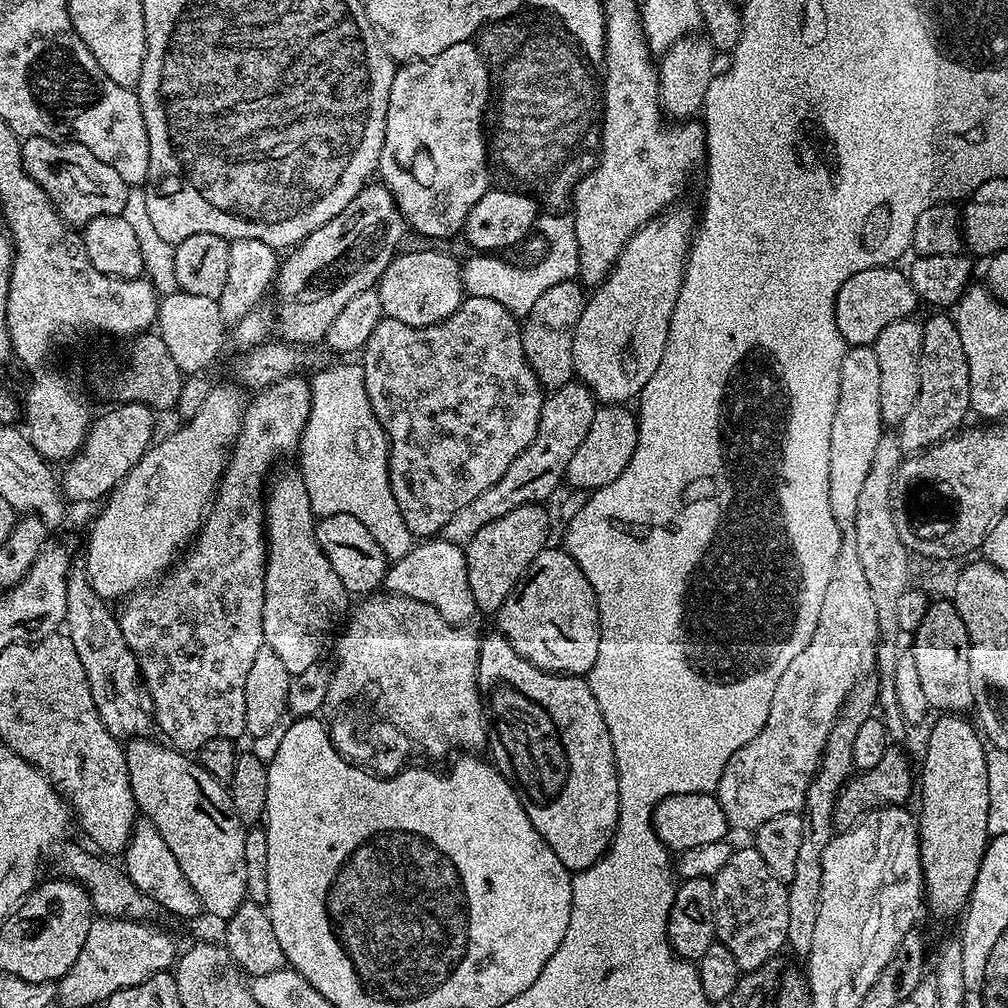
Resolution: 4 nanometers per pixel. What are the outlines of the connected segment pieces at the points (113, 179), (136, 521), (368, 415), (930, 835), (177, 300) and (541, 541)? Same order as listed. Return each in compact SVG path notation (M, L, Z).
M29 136L21 143L20 149L26 174L30 174L30 178L34 178L34 182L48 192L52 205L66 223L83 226L99 216L118 216L123 213L128 183L122 180L122 175L114 167L96 158L86 146Z
M232 382L213 386L202 410L198 410L194 418L183 421L179 425L181 428L170 433L165 440L157 439L146 455L108 493L102 504L104 509L97 514L96 521L88 532L88 564L86 563L88 580L103 600L119 601L135 593L141 586L155 581L173 567L174 557L199 532L216 488L220 485L224 465L228 463L232 446L240 433L246 396L239 391L243 392Z
M359 363L332 364L313 376L310 418L298 449L298 471L310 494L312 511L317 517L354 514L378 538L389 561L401 560L414 546L414 537L402 522L394 490L390 490L388 436L370 406L363 367Z
M944 714L939 718L924 748L924 769L918 772L920 868L924 871L927 911L929 908L940 916L959 917L968 907L990 839L986 744L971 719L964 720L968 718L960 714Z
M175 292L163 297L160 308L156 311L155 327L170 350L170 358L178 365L178 370L185 374L200 374L216 360L216 355L226 344L226 325L222 318L219 300L202 298L202 294Z
M543 503L518 506L518 510L510 510L510 514L486 522L486 526L468 540L464 548L466 574L470 578L470 594L474 594L474 602L481 613L499 612L510 590L514 590L522 574L526 574L526 566L538 558L543 548L549 547L548 531L552 528L552 520L544 507Z

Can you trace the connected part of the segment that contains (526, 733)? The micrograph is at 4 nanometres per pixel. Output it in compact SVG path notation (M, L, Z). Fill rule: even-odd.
M499 630L480 636L478 686L488 718L491 763L512 781L538 834L575 874L608 849L620 813L614 746L583 676L547 672L522 658Z

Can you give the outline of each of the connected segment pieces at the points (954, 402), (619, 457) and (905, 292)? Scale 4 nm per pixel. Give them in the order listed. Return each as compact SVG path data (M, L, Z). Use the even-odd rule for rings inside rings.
M932 314L929 320L923 321L924 333L922 334L922 354L920 355L920 389L918 390L918 398L914 398L914 406L910 406L910 414L906 414L906 418L902 418L902 422L898 425L898 435L900 437L900 445L906 454L920 454L925 450L931 449L932 445L939 444L941 440L947 440L965 423L963 422L967 416L970 416L972 403L970 402L970 366L966 362L966 350L962 350L962 334L958 334L958 326L955 319L948 314Z
M619 404L597 407L594 422L590 422L586 438L582 438L582 446L578 446L578 450L574 450L574 458L570 458L566 480L573 489L601 488L614 482L614 478L626 470L640 437L637 413L630 409L631 407Z
M885 266L858 270L858 274L850 274L850 278L842 282L842 290L838 290L836 299L836 325L845 345L875 345L878 334L882 334L890 322L909 319L915 313L912 311L918 305L916 291L907 275L898 269L896 266Z

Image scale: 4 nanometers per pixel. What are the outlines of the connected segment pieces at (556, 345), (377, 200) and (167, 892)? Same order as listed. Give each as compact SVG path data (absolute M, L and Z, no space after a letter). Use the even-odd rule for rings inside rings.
M576 280L558 282L558 286L550 286L550 290L546 290L546 294L542 294L523 317L520 330L522 350L545 390L561 388L573 379L574 326L578 326L578 318L582 318L585 299L585 289Z
M380 182L365 184L342 214L318 226L281 259L274 281L274 328L280 331L279 339L301 346L319 345L346 302L379 285L380 275L398 255L404 232L406 221L390 189Z
M147 822L137 823L132 829L132 837L128 839L128 847L122 853L122 867L128 877L156 903L157 909L173 912L176 916L201 915L200 899L194 894L194 886L186 882L186 874L182 874L182 866L178 866L178 858L170 854L170 846L162 842L162 834Z

